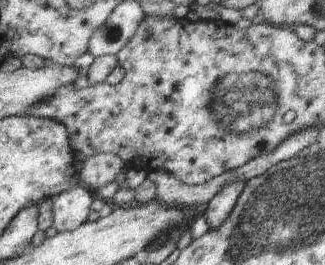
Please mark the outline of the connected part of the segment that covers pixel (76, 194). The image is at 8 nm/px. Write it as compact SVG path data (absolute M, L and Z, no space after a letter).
M76 185L51 198L53 227L57 232L76 230L87 222L94 202L92 195L86 187Z

